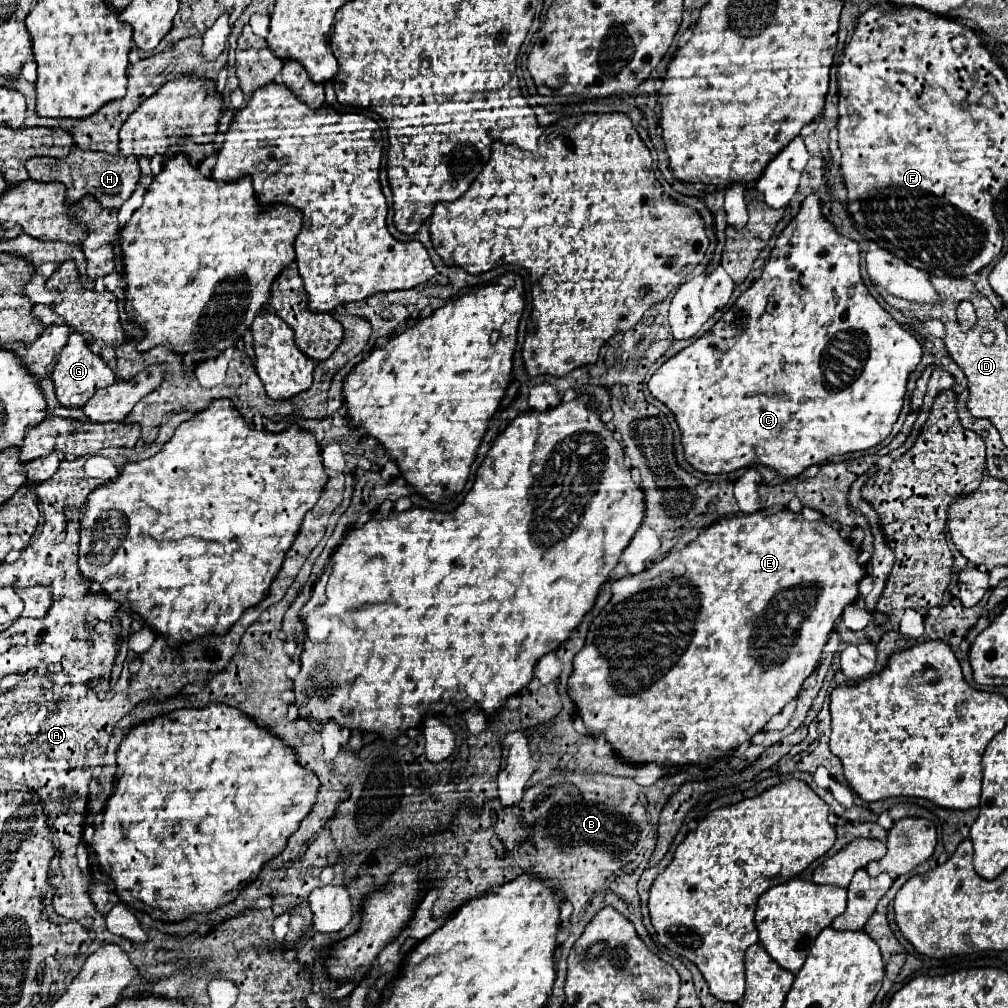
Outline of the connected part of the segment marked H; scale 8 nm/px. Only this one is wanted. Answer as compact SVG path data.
M74 148L62 160L48 158L48 156L30 158L26 162L26 170L32 180L62 182L68 190L68 202L78 202L82 196L92 194L104 208L120 208L132 196L140 178L138 158L114 156L108 152L92 152L92 150L80 150L80 148Z

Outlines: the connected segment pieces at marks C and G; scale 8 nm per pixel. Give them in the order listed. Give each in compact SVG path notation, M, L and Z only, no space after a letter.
M810 194L796 218L790 220L790 224L782 230L782 234L776 240L776 246L770 252L770 258L766 260L762 268L762 276L752 282L752 286L738 296L734 306L726 310L726 314L698 340L694 340L690 346L680 350L676 356L668 358L650 378L648 388L654 398L658 398L662 404L666 404L680 426L682 432L682 444L688 462L706 474L720 474L720 472L732 472L744 466L764 464L774 468L778 474L784 474L788 478L794 478L802 474L808 466L824 462L832 454L846 454L846 452L858 452L868 450L876 444L880 444L890 432L892 426L902 410L904 404L904 392L906 382L912 370L922 360L922 346L918 340L906 332L868 292L868 288L862 282L860 276L860 246L850 240L848 236L840 234L836 226L822 214L822 202L816 194Z
M72 332L70 338L68 338L68 344L62 348L62 354L60 354L58 364L54 366L52 380L54 380L56 398L58 398L60 404L82 408L98 388L104 388L104 386L114 384L116 382L116 376L114 376L112 368L104 362L104 358L98 356L98 354L94 354L88 348L88 344L84 342L84 336L78 334L78 332Z

